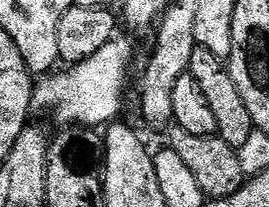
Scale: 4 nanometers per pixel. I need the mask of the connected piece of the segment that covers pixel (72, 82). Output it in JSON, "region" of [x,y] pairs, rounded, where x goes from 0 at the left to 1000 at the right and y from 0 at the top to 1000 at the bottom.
{"region":[[[446,174],[398,198],[338,280],[242,338],[257,348],[216,343],[141,382],[123,435],[123,522],[197,541],[227,609],[390,609],[431,585],[465,464],[465,382],[494,309],[494,213],[472,179]]]}

